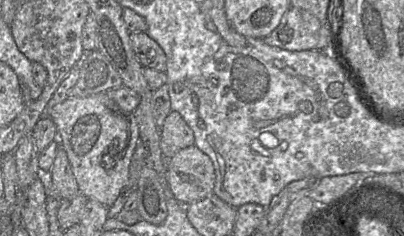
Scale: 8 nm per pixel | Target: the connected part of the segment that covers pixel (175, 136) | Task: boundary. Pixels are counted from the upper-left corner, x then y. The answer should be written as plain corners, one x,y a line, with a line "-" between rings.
171,111
161,128
160,147
164,157
169,160
180,150
193,145
195,137
192,129
178,112

